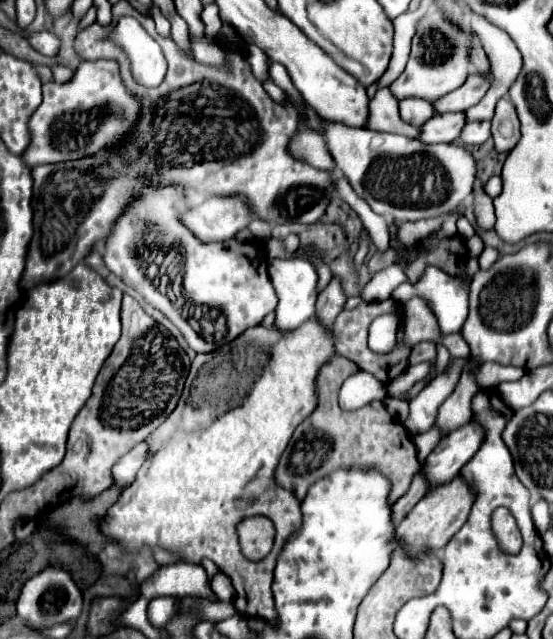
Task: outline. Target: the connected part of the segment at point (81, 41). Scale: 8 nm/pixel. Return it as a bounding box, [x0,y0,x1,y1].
[75,23,129,65]

